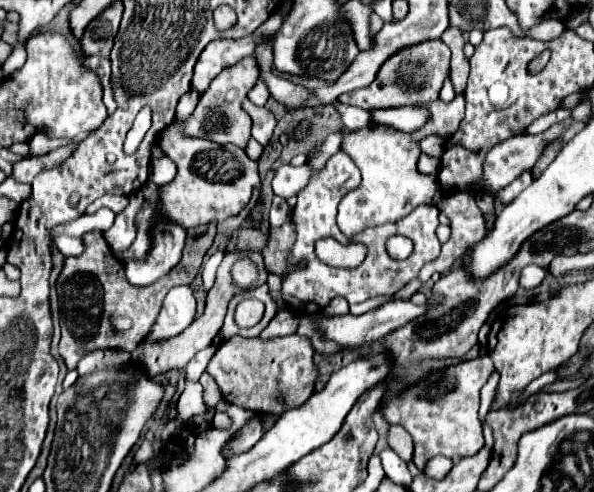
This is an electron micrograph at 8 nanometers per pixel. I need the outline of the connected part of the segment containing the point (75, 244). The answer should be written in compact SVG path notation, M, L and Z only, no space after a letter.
M58 237L56 239L56 247L68 257L68 255L72 255L72 257L76 257L76 255L80 255L82 251L84 251L84 243L82 243L82 239L76 239L76 237Z

